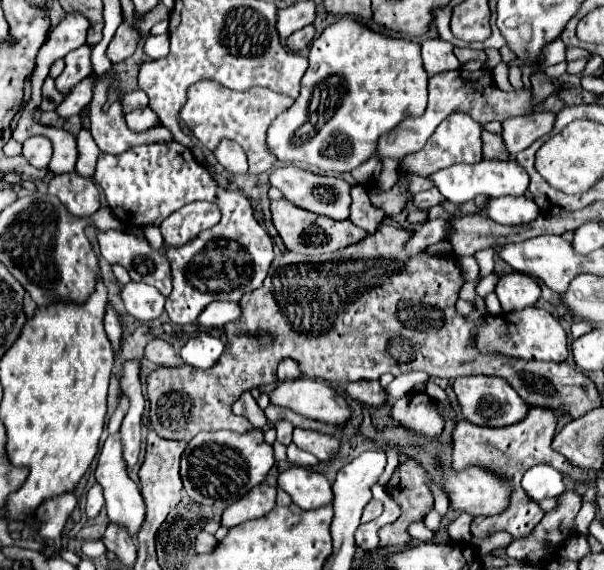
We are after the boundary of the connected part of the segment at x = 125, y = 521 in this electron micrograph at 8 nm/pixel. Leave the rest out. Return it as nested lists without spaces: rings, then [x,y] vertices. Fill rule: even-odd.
[[[119,434],[109,436],[105,440],[105,444],[103,444],[101,454],[99,454],[95,478],[103,486],[103,492],[105,492],[105,508],[107,508],[109,520],[115,522],[117,526],[125,528],[129,532],[129,536],[135,540],[135,534],[139,532],[139,528],[141,528],[141,524],[145,520],[145,504],[143,504],[143,496],[141,496],[139,488],[135,486],[135,482],[127,474],[127,466],[123,462],[123,454],[121,452],[123,450],[119,446]]]

